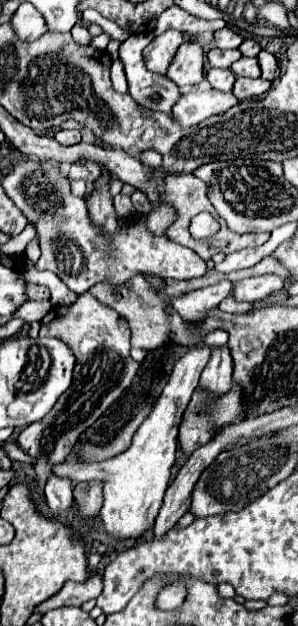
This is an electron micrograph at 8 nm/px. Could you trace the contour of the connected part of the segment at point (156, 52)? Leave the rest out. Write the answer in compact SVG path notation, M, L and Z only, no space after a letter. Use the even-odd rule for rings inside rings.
M167 29L165 33L157 35L149 47L143 51L145 65L155 73L167 73L167 65L173 59L177 47L181 45L183 35L179 31Z

